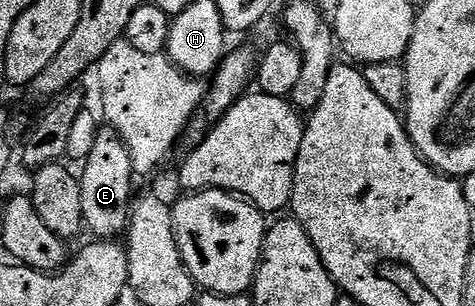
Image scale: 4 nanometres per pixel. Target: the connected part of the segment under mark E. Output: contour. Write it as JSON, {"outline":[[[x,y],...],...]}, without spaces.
{"outline":[[[109,127],[100,128],[97,135],[97,141],[93,143],[93,151],[89,151],[87,160],[82,162],[81,176],[79,177],[79,186],[81,187],[81,211],[83,212],[83,223],[86,232],[95,239],[119,239],[127,232],[127,222],[131,220],[131,202],[133,192],[131,193],[131,180],[133,174],[131,171],[131,160],[129,151],[125,143]]]}

